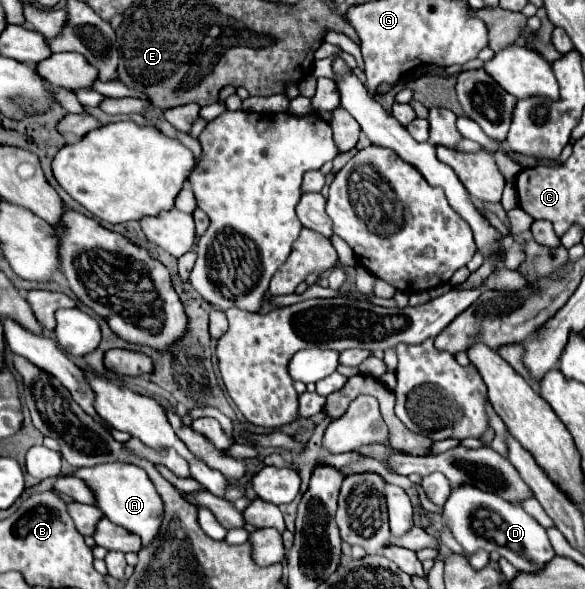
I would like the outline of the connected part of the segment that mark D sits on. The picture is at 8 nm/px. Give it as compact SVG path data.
M460 484L452 488L442 516L444 526L464 548L466 556L472 556L478 550L498 552L520 572L536 572L556 556L546 530L532 516L528 516L522 506L512 504L502 496L494 496L494 492L474 488L472 484Z

